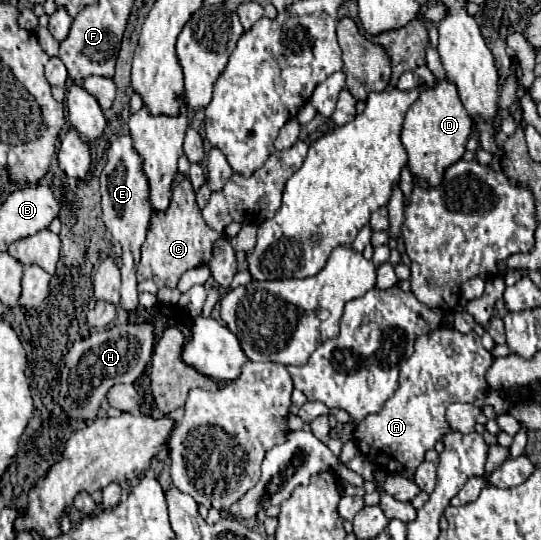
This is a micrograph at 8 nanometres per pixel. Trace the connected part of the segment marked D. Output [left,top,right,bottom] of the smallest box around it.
[402,78,472,186]

